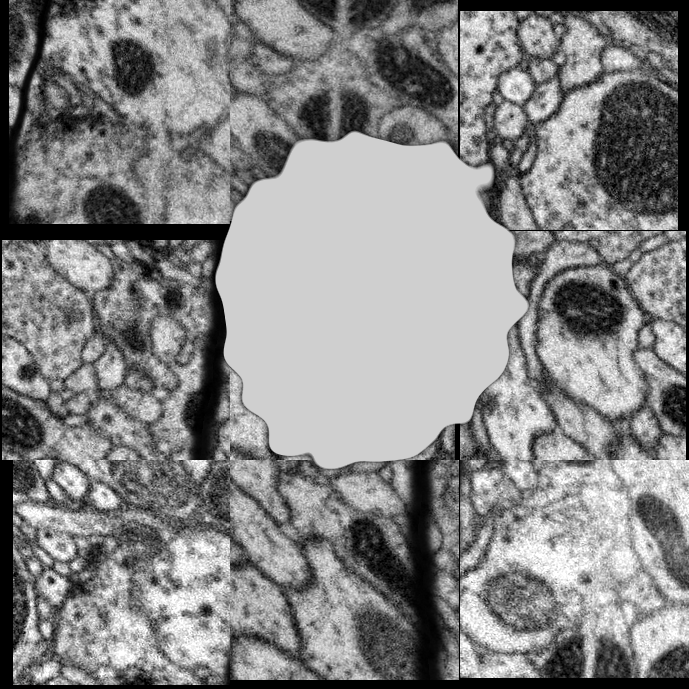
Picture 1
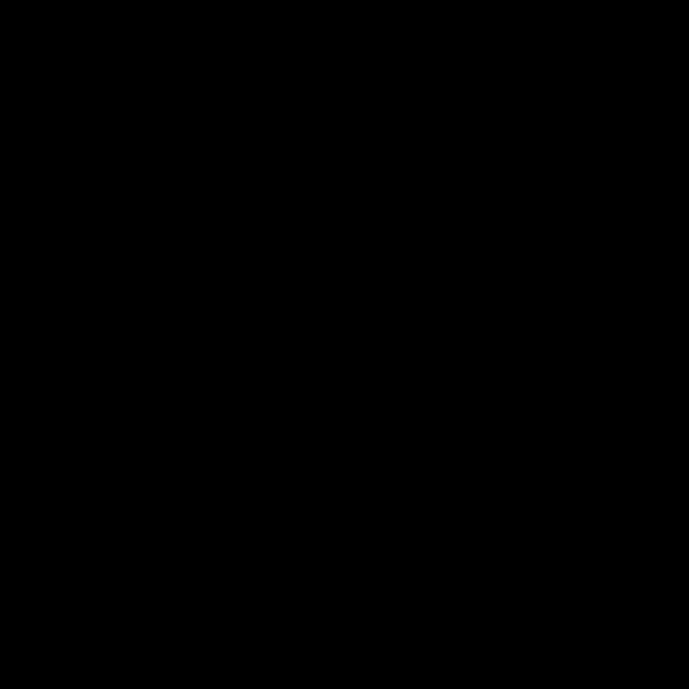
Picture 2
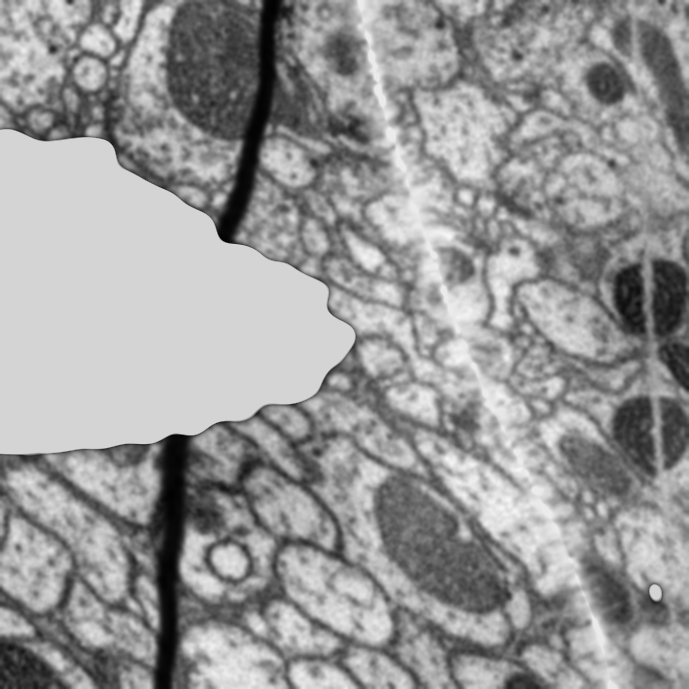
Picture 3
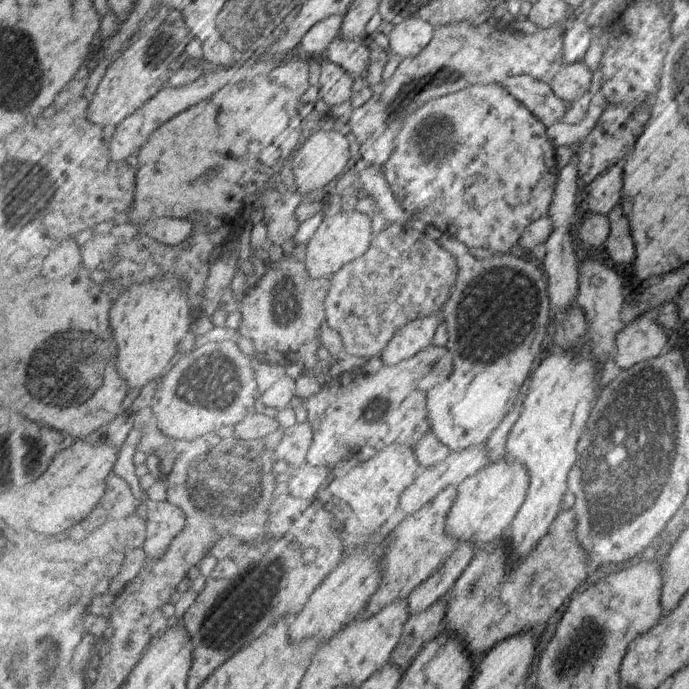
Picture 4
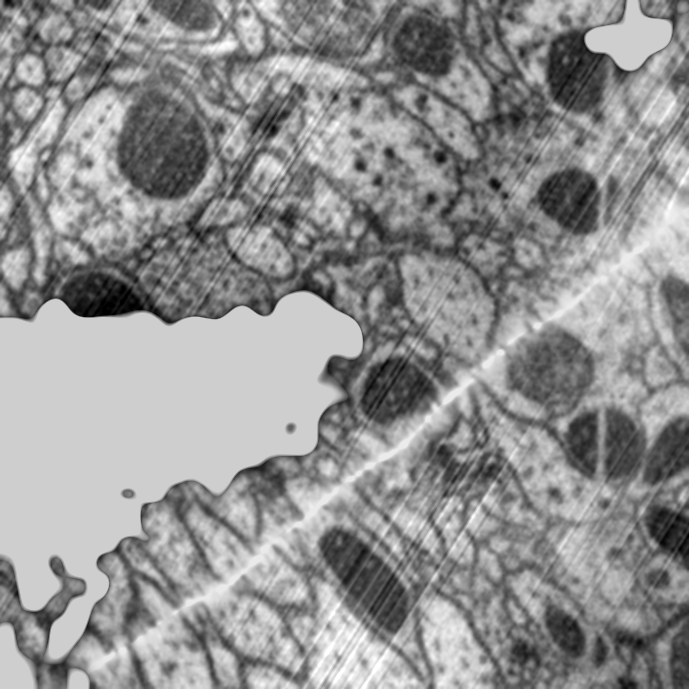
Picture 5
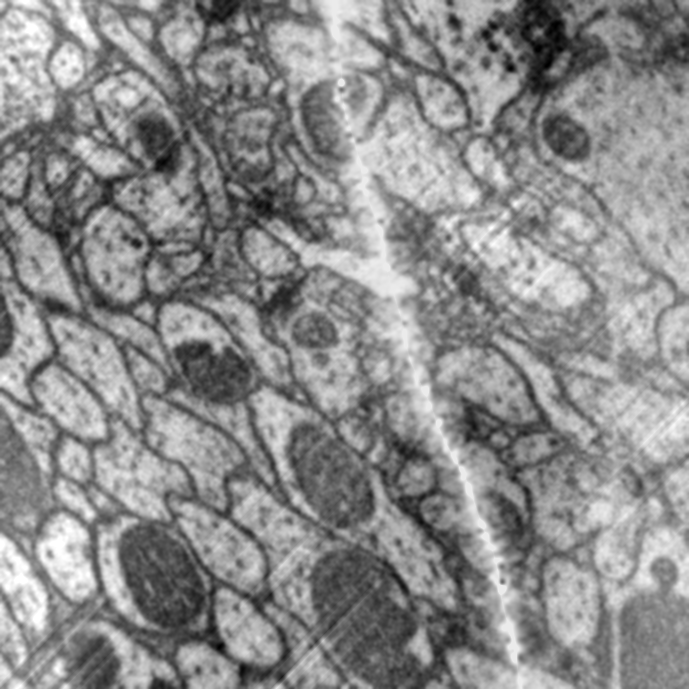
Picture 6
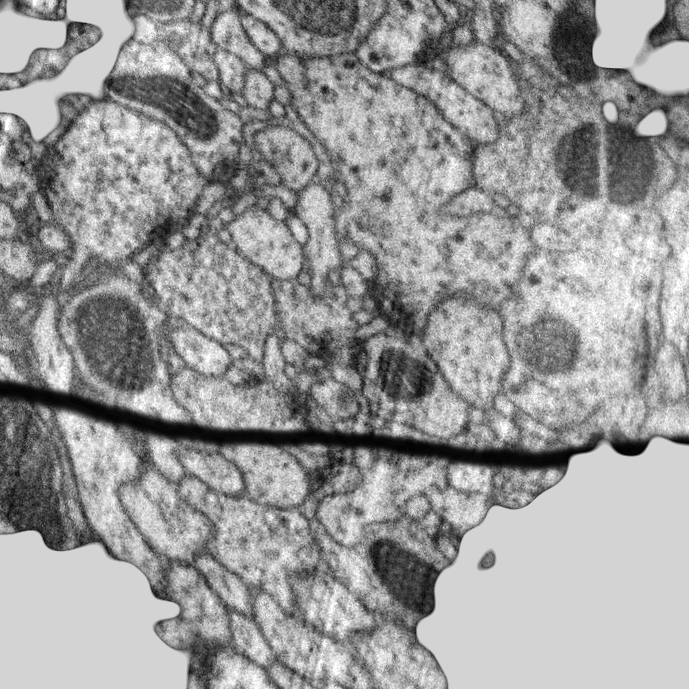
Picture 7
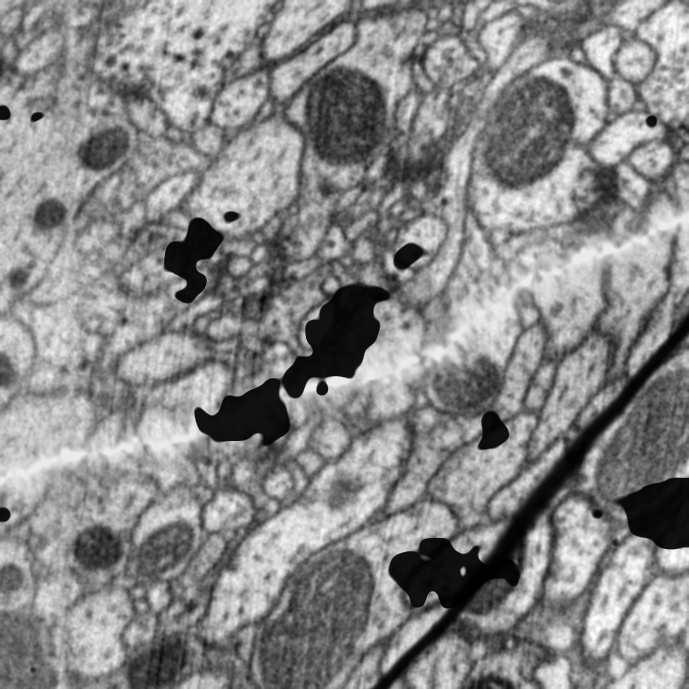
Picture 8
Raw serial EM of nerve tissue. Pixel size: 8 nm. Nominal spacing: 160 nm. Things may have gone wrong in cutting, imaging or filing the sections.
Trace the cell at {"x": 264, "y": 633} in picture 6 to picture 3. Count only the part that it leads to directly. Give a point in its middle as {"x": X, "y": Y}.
{"x": 340, "y": 596}

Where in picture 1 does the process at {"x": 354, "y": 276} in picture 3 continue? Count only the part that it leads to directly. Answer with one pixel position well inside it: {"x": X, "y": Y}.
{"x": 142, "y": 406}

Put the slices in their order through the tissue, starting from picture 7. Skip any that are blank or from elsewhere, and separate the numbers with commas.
7, 4, 5, 1, 3, 8, 6

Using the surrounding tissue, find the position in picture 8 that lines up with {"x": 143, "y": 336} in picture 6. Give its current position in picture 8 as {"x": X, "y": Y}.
{"x": 544, "y": 331}

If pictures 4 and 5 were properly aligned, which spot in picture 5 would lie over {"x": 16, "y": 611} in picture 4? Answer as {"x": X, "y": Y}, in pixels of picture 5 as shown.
{"x": 603, "y": 606}

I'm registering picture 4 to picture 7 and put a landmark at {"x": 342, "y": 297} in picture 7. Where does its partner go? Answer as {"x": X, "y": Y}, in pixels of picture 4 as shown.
{"x": 268, "y": 301}

